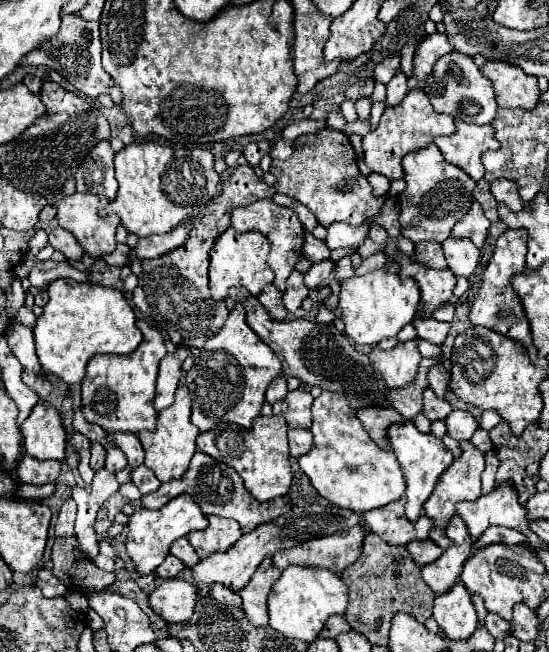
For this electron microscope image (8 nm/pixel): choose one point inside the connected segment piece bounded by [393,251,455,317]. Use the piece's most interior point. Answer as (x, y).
(436, 286)

